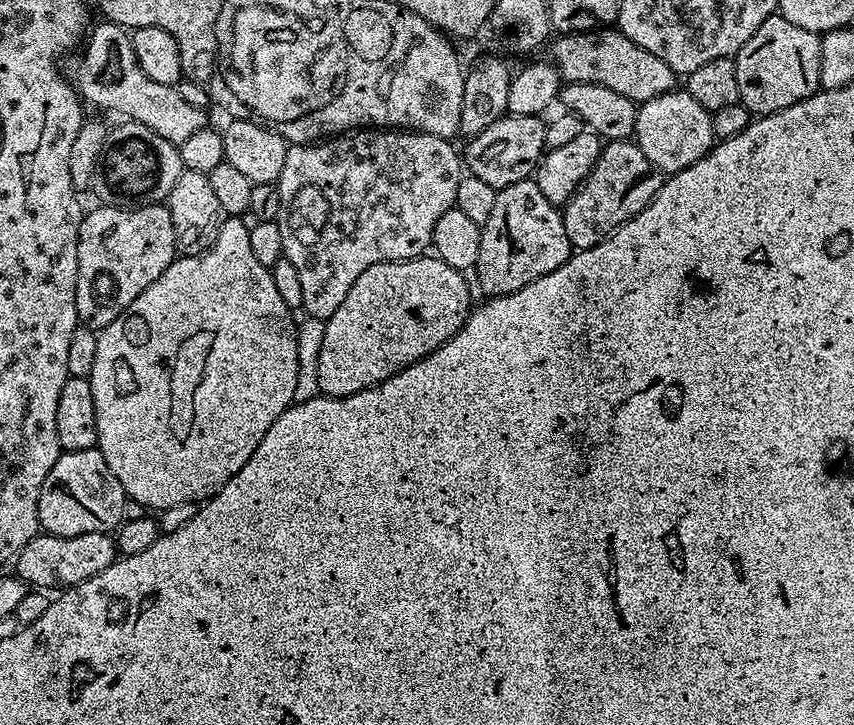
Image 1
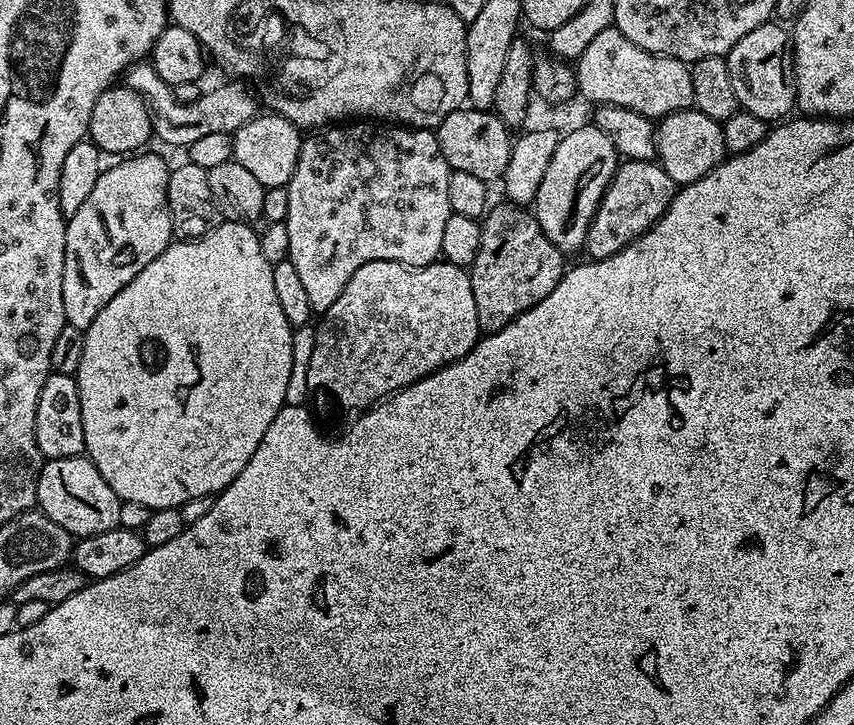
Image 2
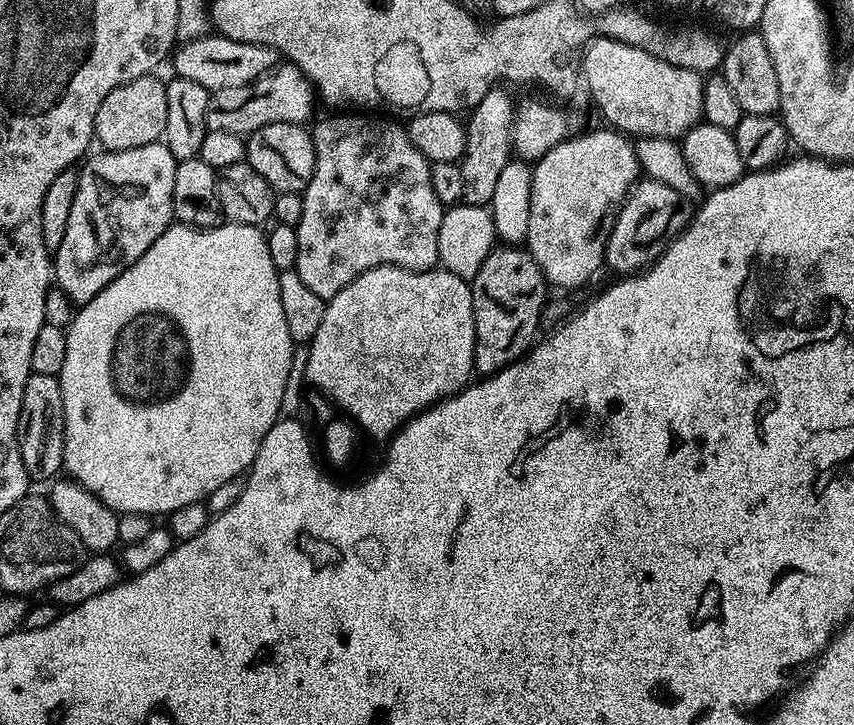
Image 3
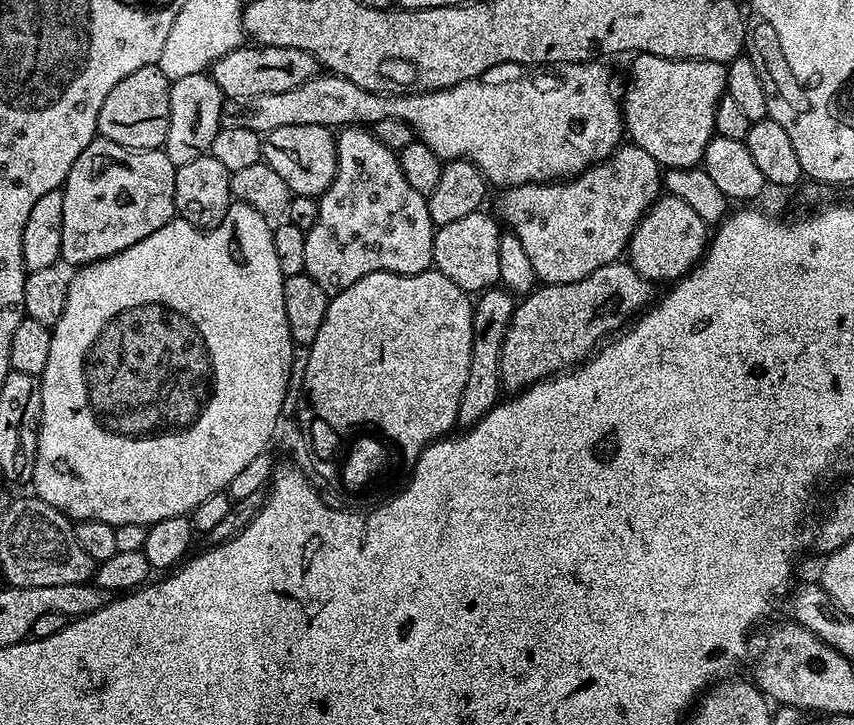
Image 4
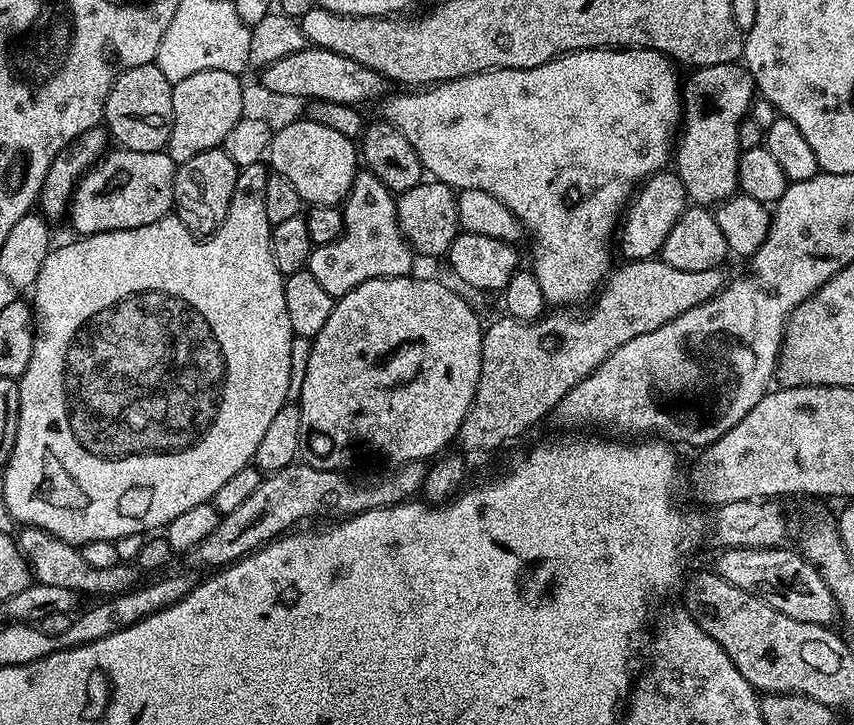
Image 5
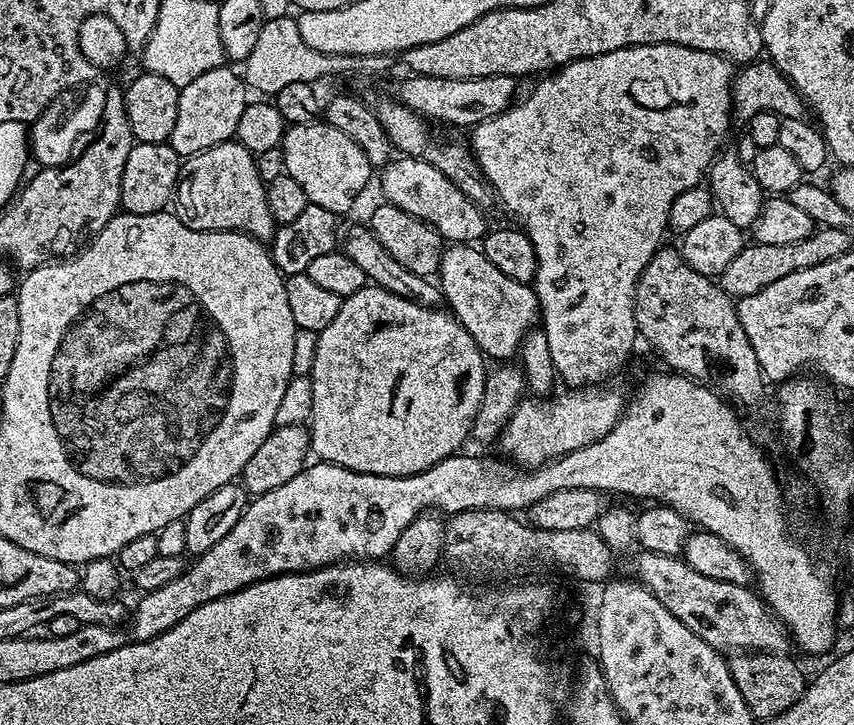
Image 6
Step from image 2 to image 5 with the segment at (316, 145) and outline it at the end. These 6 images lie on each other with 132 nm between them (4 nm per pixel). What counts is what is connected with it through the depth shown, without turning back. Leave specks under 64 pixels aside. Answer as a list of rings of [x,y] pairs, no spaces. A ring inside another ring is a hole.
[[[357,171],[342,205],[344,233],[334,242],[317,244],[308,255],[306,271],[314,274],[322,290],[333,298],[345,296],[362,282],[407,276],[413,271],[414,253],[396,221],[396,196],[370,171]]]

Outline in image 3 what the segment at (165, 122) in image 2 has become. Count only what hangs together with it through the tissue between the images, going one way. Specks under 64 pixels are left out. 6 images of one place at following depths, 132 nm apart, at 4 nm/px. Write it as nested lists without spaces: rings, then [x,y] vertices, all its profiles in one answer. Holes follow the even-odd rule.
[[[280,62],[271,72],[259,76],[257,80],[246,86],[229,86],[227,90],[211,93],[208,98],[206,122],[208,123],[208,130],[230,130],[234,134],[247,137],[254,130],[262,130],[262,126],[270,126],[274,122],[307,125],[313,119],[312,107],[315,104],[318,104],[316,90],[304,76],[303,70],[294,63]]]

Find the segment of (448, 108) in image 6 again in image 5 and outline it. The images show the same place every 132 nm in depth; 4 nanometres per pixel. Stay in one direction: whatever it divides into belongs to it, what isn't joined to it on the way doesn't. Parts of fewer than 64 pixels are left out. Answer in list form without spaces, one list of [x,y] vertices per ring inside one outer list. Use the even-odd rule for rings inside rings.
[[[307,46],[297,53],[279,58],[272,65],[266,65],[258,76],[259,83],[277,94],[292,94],[305,102],[325,100],[353,106],[365,106],[373,100],[379,101],[389,91],[389,81],[382,74],[362,66],[362,62],[354,62],[354,58],[346,58],[342,54],[334,54],[334,50],[326,50],[315,46]]]

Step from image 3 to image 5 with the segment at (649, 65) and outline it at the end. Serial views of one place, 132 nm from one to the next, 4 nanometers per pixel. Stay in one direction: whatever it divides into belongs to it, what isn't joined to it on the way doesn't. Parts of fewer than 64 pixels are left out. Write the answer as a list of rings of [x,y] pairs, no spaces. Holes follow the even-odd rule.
[[[743,63],[696,68],[682,84],[682,127],[674,144],[674,171],[696,206],[715,206],[738,192],[740,123],[757,95],[756,79]]]

